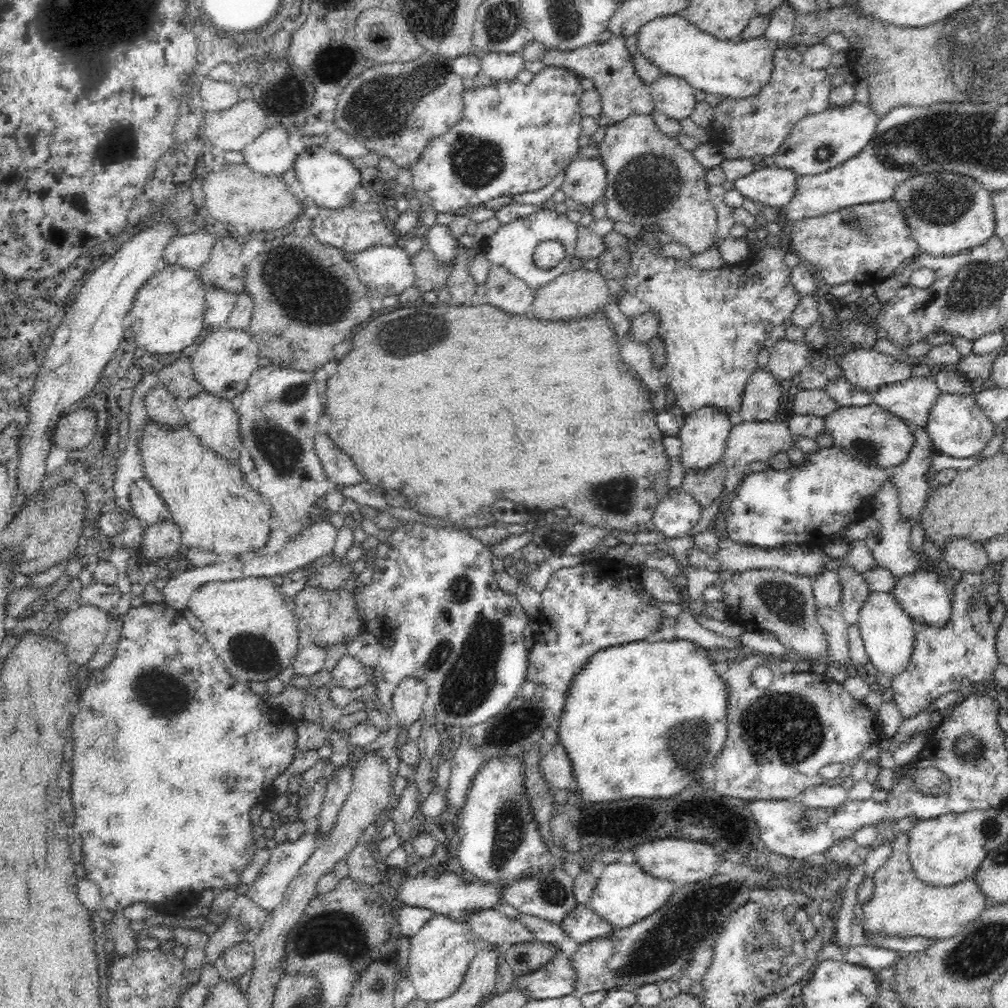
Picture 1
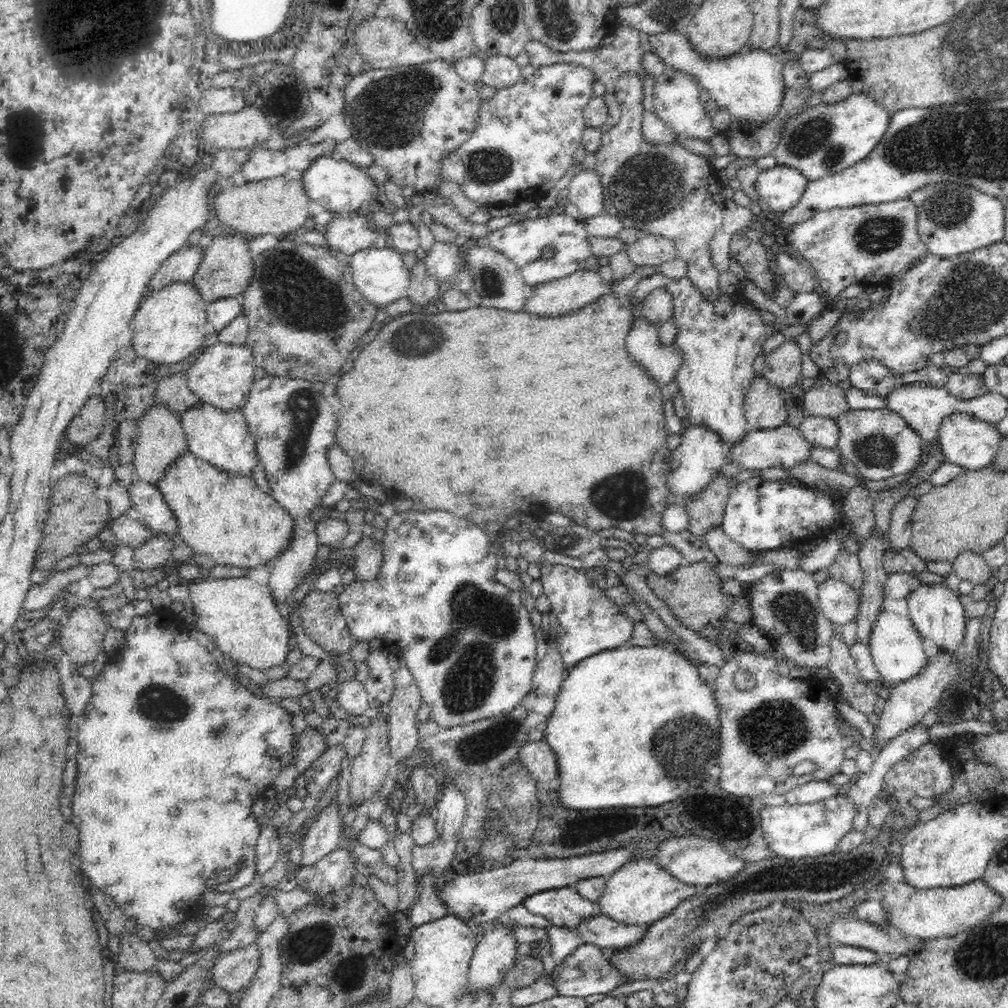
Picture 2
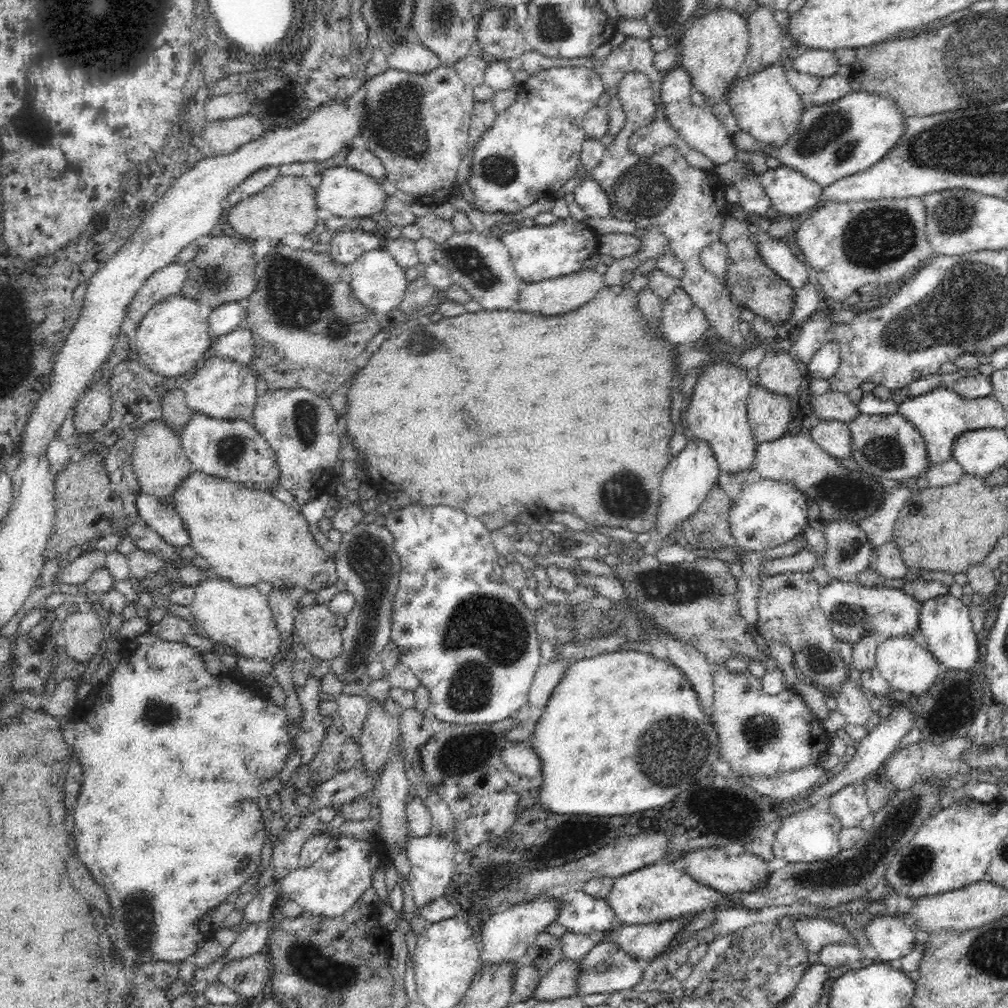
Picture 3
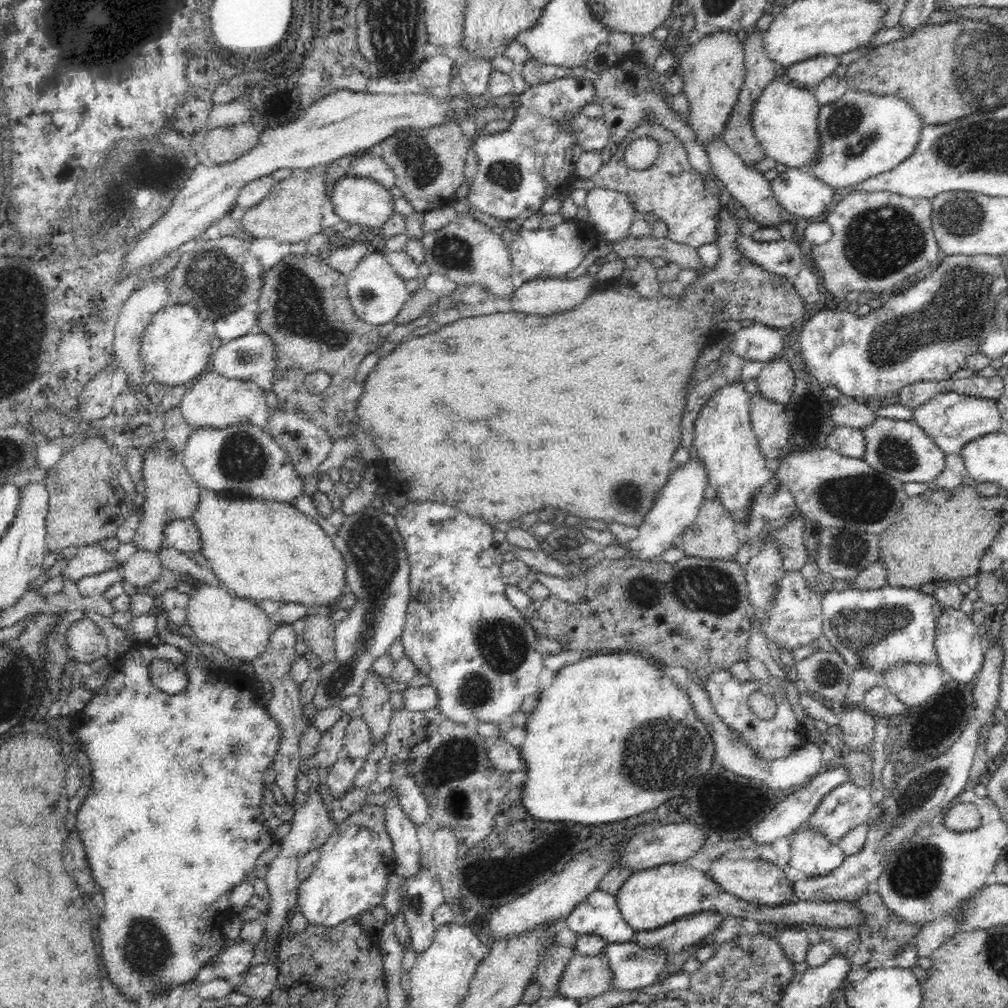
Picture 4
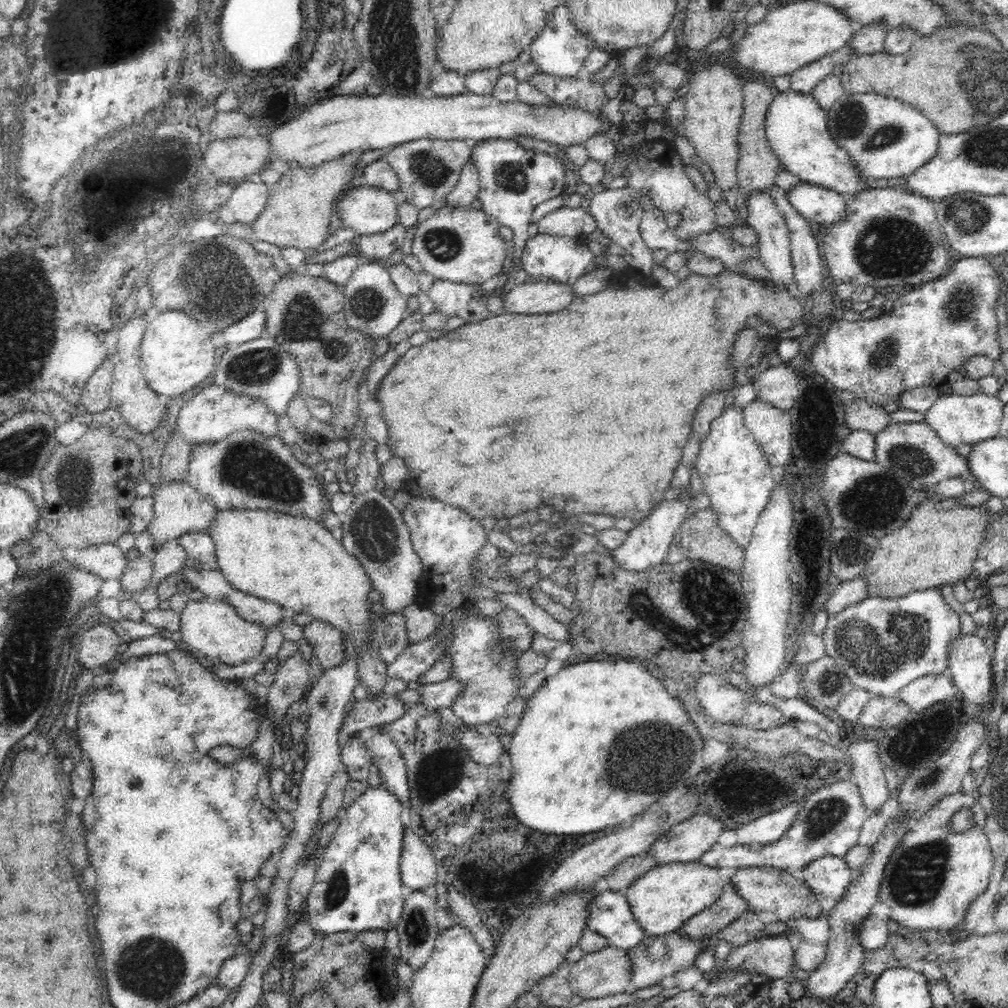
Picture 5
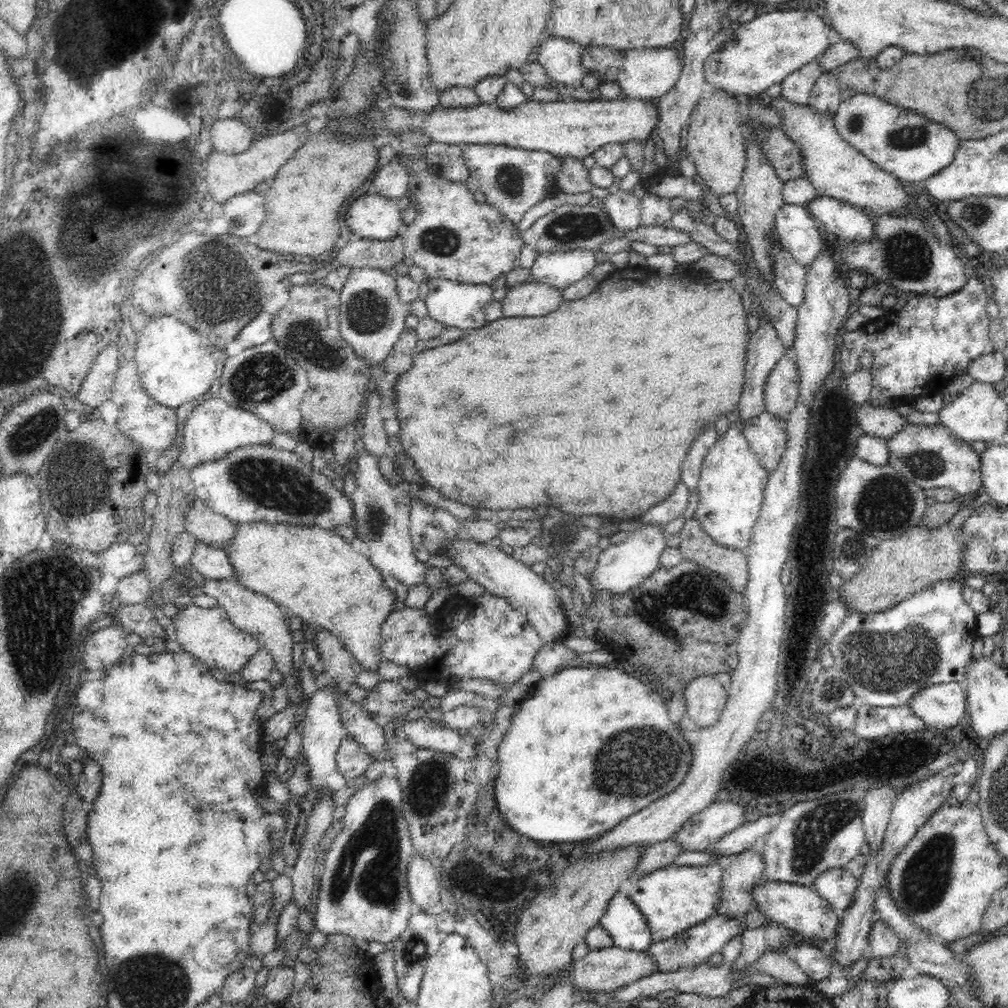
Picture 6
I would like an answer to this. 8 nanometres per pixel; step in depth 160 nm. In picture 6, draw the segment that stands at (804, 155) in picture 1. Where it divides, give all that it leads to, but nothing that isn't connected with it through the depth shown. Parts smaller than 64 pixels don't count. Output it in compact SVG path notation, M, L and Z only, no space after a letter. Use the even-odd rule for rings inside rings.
M868 92L844 98L833 114L838 134L878 168L904 183L922 182L946 168L958 150L960 139L943 124L897 107Z

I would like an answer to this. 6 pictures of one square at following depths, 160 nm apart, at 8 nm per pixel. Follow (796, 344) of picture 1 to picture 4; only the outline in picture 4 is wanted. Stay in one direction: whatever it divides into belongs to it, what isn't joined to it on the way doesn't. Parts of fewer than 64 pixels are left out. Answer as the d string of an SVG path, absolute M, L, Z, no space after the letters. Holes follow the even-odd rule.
M782 357L763 363L755 380L762 397L787 405L794 392L794 378L794 370Z

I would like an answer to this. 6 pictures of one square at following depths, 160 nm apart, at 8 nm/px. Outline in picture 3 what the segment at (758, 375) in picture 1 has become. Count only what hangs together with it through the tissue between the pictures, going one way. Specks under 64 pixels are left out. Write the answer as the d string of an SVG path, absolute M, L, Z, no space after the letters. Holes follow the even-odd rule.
M757 384L747 398L748 422L756 443L780 438L788 430L791 403L789 397L774 394Z

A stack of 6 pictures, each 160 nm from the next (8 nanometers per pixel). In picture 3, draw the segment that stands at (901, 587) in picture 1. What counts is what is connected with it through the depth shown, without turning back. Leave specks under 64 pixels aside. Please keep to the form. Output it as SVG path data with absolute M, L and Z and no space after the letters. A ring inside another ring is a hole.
M949 593L929 598L920 605L920 630L918 630L917 641L925 645L934 658L941 662L942 669L970 670L978 660L980 645L974 634L968 607L965 600Z

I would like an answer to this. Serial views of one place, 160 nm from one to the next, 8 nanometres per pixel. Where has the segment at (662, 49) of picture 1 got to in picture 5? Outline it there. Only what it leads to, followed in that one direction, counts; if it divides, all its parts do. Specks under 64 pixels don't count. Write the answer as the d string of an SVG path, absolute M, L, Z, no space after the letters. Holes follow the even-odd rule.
M794 89L776 92L768 105L765 135L779 164L784 164L784 168L800 180L834 190L843 196L867 190L867 176L859 174L850 155L838 147L827 125L827 112L820 108L811 94Z

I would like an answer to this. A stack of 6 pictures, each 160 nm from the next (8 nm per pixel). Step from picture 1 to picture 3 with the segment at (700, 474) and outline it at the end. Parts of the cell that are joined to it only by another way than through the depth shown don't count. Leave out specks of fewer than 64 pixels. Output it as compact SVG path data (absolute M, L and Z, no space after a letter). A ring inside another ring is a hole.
M715 484L698 512L683 522L683 534L694 549L712 551L733 545L730 507L732 500L726 490Z

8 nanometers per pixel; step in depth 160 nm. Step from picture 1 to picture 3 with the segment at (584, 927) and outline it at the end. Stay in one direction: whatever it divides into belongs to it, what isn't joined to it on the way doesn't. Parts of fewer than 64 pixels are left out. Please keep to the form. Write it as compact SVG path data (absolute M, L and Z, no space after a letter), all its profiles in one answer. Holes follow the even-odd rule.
M687 917L652 924L622 924L617 929L606 931L602 938L630 956L652 961L671 946L686 923Z

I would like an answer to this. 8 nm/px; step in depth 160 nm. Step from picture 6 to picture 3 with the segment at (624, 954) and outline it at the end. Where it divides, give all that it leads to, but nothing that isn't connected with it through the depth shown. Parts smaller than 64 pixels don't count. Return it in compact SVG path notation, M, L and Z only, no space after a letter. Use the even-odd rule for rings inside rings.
M562 959L541 978L538 988L534 989L534 999L550 1001L578 995L578 974L579 961Z

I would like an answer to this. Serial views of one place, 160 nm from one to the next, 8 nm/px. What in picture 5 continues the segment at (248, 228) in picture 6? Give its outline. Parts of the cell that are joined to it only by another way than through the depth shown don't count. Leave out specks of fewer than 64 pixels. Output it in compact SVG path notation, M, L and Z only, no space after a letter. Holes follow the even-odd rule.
M244 180L232 191L225 204L232 212L236 222L248 226L258 218L266 206L271 186L262 182Z

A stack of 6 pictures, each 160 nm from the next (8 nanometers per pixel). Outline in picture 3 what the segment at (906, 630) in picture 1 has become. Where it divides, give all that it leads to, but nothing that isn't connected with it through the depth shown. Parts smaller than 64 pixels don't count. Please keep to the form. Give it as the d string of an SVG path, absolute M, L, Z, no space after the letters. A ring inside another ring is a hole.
M894 638L879 643L876 651L877 667L881 675L890 683L897 697L920 695L932 685L941 669L934 655L915 638Z

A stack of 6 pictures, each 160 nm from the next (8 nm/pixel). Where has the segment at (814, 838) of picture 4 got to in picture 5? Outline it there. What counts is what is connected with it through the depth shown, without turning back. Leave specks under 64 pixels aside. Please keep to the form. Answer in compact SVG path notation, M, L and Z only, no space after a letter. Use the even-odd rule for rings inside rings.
M823 856L803 868L804 883L830 898L841 899L852 880L852 870L845 857Z

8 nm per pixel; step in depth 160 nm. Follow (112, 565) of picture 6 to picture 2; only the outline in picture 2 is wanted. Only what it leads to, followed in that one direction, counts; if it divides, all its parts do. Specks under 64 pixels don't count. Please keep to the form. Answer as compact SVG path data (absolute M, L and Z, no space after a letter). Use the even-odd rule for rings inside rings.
M85 565L74 566L69 570L47 574L44 582L32 585L26 593L22 611L40 610L50 602L62 598L62 590L72 582L88 576L91 568Z

